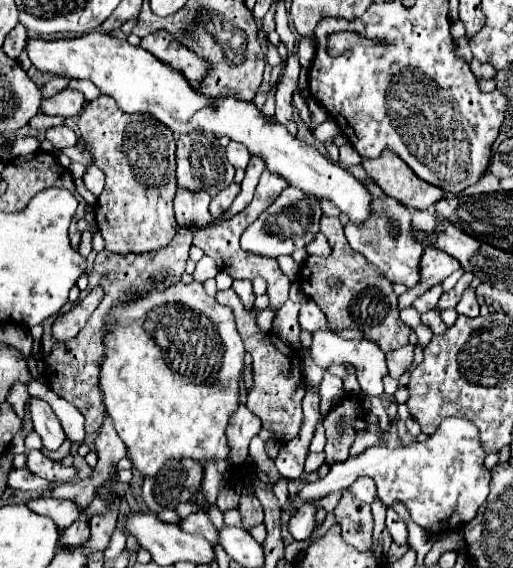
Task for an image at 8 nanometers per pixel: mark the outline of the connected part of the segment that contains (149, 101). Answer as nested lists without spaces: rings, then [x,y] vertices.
[[[89,32],[85,36],[69,38],[69,40],[41,40],[41,38],[29,40],[27,54],[29,54],[29,60],[33,62],[33,66],[39,68],[41,72],[63,74],[63,76],[79,78],[79,80],[89,78],[101,90],[101,94],[115,98],[115,102],[119,104],[121,110],[125,110],[127,114],[149,114],[153,120],[165,124],[173,134],[191,134],[193,130],[199,130],[199,132],[211,132],[215,136],[227,136],[229,140],[241,142],[247,146],[251,156],[263,158],[267,170],[279,174],[283,180],[287,180],[291,186],[303,190],[305,194],[311,194],[319,200],[333,202],[343,214],[349,216],[351,222],[363,224],[367,218],[371,218],[373,198],[371,198],[371,192],[365,188],[365,184],[361,180],[357,180],[349,170],[341,168],[341,164],[325,158],[319,150],[315,150],[315,146],[299,142],[285,126],[275,122],[275,118],[265,116],[255,106],[255,102],[245,102],[245,100],[237,100],[231,96],[209,98],[209,96],[197,92],[187,82],[187,78],[183,78],[183,74],[179,74],[177,70],[171,70],[171,66],[167,66],[165,62],[159,62],[159,58],[155,58],[151,52],[143,50],[141,46],[133,46],[133,50],[137,48],[137,52],[131,52],[131,46],[133,44],[129,44],[127,40],[121,40],[121,38],[103,32]]]

